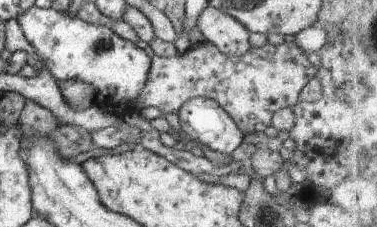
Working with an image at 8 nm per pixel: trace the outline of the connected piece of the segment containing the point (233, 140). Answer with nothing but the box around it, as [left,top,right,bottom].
[180,97,244,155]

